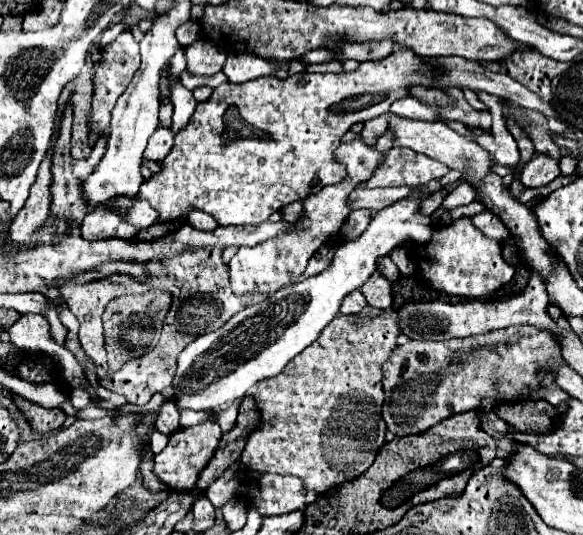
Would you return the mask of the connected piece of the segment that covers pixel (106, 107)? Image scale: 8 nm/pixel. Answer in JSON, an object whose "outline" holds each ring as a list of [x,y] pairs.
{"outline":[[[122,32],[112,44],[104,46],[100,54],[102,54],[102,64],[100,64],[98,72],[94,74],[94,98],[92,98],[92,110],[90,110],[90,128],[94,134],[108,134],[110,132],[110,112],[112,112],[118,96],[126,90],[134,72],[140,66],[140,48],[130,32]]]}

